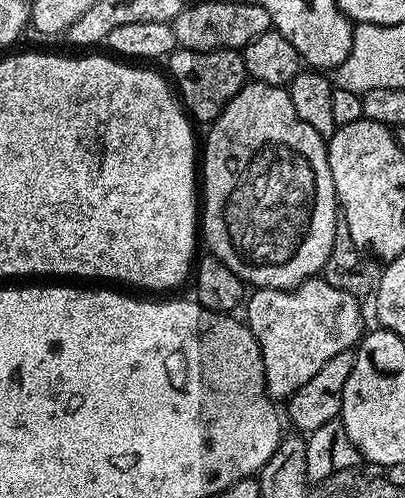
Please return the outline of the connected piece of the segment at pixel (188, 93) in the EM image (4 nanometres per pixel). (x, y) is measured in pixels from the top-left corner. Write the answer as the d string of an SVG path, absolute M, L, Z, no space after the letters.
M177 47L176 51L167 57L167 64L169 70L172 71L171 79L174 81L175 91L183 107L197 121L198 119L205 120L205 122L215 120L230 102L230 98L234 98L234 94L238 94L238 90L246 83L244 57L236 50L195 52Z

